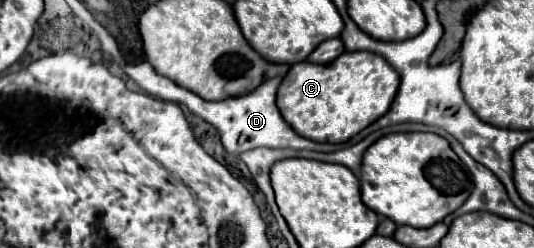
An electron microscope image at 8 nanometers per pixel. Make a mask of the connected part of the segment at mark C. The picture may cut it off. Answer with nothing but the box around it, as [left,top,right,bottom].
[276,52,400,142]

